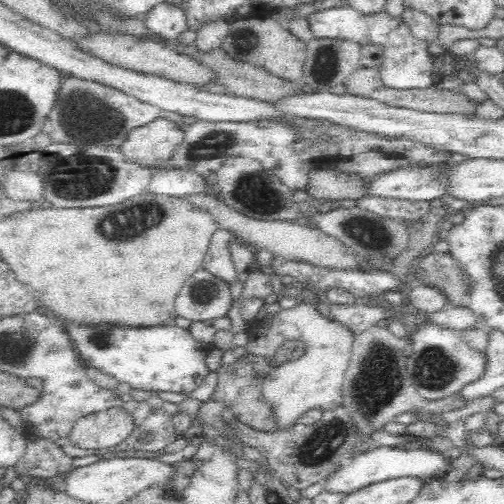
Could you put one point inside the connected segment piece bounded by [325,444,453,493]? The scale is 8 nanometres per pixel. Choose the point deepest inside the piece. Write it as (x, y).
(382, 462)

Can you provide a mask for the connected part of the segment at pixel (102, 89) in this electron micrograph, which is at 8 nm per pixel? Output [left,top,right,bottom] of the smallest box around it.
[44,77,161,146]

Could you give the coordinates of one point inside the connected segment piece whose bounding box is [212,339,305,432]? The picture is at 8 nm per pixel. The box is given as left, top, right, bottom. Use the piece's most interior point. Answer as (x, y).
(239, 384)

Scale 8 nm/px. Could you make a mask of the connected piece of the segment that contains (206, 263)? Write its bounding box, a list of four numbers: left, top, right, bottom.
[202,228,238,281]

